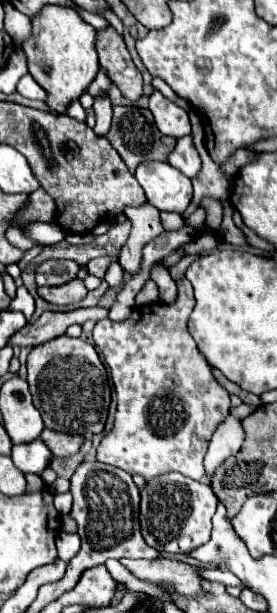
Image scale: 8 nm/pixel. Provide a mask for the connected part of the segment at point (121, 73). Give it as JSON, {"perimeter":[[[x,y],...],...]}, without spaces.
{"perimeter":[[[110,26],[98,30],[96,52],[100,66],[108,70],[114,86],[118,86],[128,100],[138,100],[142,96],[142,74],[134,66],[122,36]]]}

